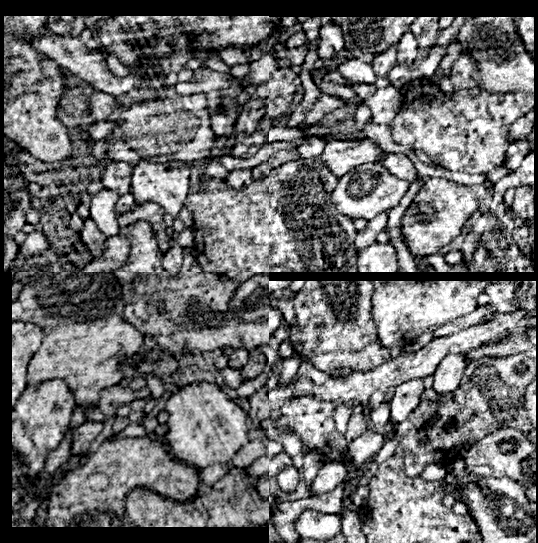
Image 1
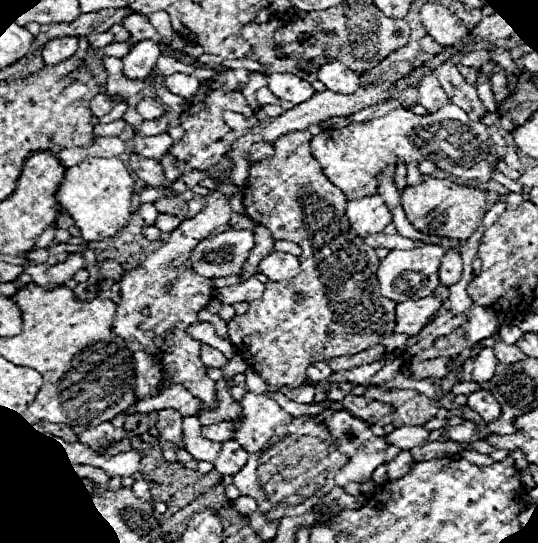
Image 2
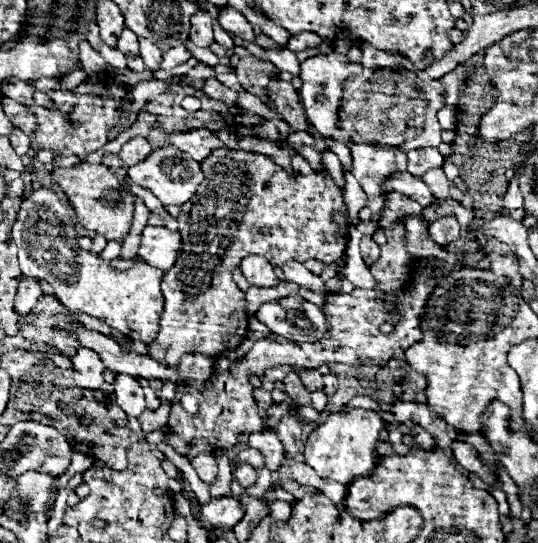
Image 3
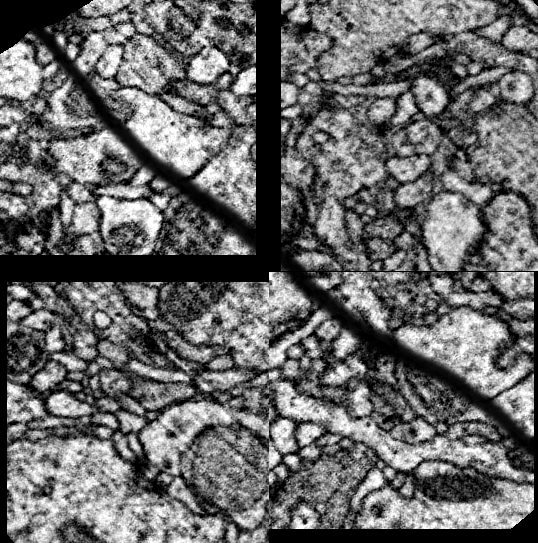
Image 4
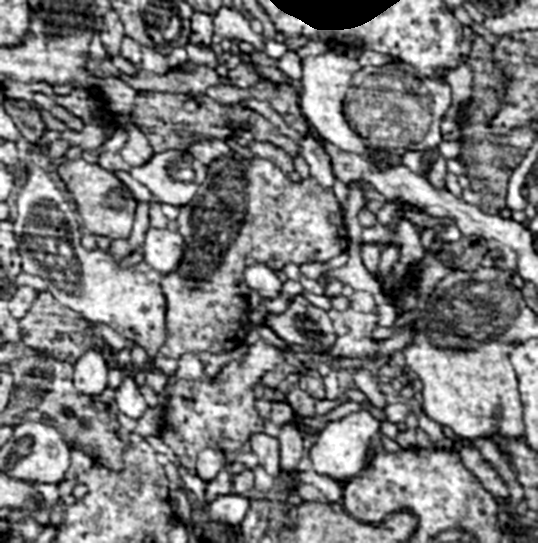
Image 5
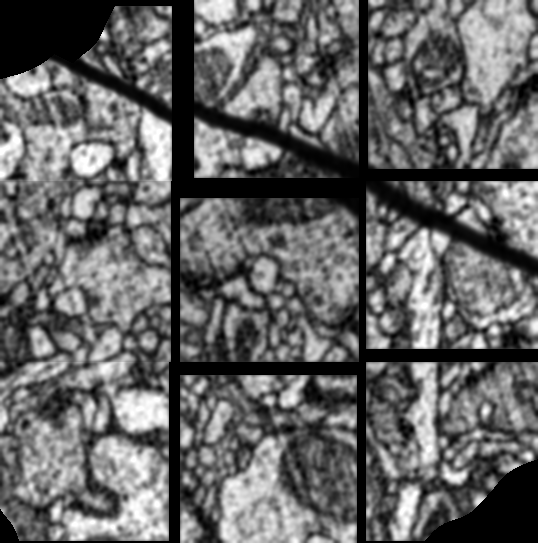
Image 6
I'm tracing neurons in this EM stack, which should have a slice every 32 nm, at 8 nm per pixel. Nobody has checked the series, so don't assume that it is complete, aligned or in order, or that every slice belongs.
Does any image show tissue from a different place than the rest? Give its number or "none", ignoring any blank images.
none

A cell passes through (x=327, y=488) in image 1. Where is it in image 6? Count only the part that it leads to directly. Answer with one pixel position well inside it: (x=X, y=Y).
(x=71, y=303)

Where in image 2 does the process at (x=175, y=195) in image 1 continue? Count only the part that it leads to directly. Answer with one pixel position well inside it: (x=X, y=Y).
(x=262, y=417)

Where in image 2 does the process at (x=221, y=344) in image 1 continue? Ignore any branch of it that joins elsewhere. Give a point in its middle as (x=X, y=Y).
(x=164, y=281)

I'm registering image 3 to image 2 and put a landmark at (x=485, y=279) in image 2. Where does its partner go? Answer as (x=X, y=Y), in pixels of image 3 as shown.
(x=116, y=119)

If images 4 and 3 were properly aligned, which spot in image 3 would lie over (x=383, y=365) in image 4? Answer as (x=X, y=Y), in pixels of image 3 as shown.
(x=432, y=271)

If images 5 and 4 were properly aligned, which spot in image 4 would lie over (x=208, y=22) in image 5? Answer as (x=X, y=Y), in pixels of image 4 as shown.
(x=47, y=386)

